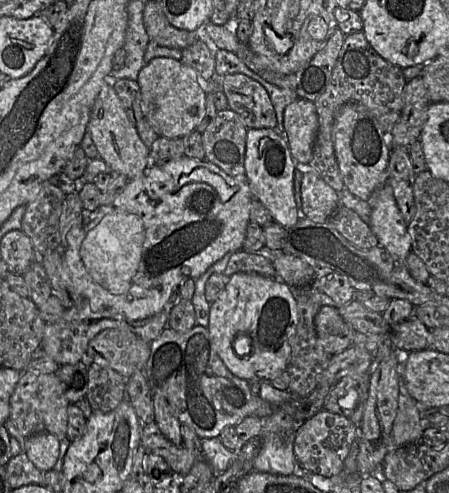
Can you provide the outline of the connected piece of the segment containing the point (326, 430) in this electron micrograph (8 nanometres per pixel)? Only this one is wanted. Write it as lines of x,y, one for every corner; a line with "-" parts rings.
326,410
319,411
307,419
295,433
293,452
299,471
311,472
324,477
339,474
358,437
359,429
349,417

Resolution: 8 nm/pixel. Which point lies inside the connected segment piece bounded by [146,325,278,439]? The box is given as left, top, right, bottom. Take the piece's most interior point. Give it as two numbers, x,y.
184,367

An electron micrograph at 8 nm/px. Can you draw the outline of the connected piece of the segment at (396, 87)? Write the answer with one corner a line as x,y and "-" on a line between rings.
362,31
346,35
325,91
314,101
318,131
310,166
325,183
340,193
344,183
334,152
333,126
341,107
348,102
364,105
378,120
390,140
390,133
400,117
407,80
402,69
382,58
367,41

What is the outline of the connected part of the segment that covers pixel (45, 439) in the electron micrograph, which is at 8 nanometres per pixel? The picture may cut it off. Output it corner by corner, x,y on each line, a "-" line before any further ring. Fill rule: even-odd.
49,433
26,438
25,452
36,468
43,472
52,470
59,457
60,440

